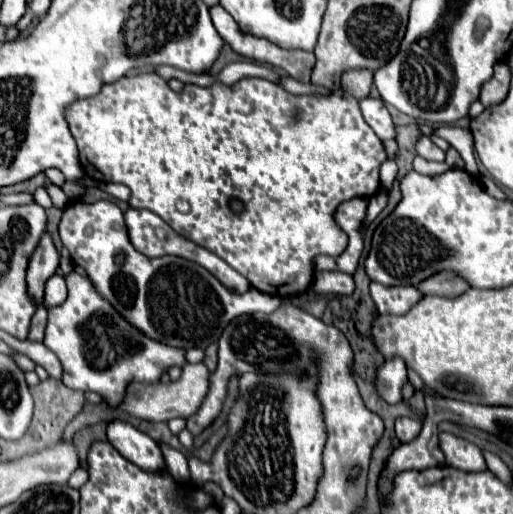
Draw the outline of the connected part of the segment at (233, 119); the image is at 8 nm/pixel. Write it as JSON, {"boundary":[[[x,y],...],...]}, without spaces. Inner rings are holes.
{"boundary":[[[153,72],[135,74],[135,76],[123,76],[117,82],[103,84],[101,92],[91,98],[77,100],[67,110],[67,122],[73,132],[73,138],[79,146],[79,162],[83,166],[85,175],[98,182],[119,182],[131,188],[129,206],[151,210],[157,216],[161,216],[177,234],[193,240],[195,244],[201,244],[215,252],[219,258],[223,258],[231,268],[235,268],[239,274],[243,274],[249,284],[265,294],[275,294],[279,298],[291,298],[305,292],[311,286],[313,280],[313,260],[315,256],[341,256],[347,248],[347,234],[335,224],[333,212],[335,208],[351,200],[355,196],[369,198],[379,190],[379,166],[387,160],[387,150],[383,140],[375,134],[375,130],[365,122],[361,116],[359,100],[347,94],[345,90],[333,90],[331,94],[305,94],[305,96],[293,96],[285,92],[281,86],[265,80],[265,78],[243,78],[235,86],[223,86],[213,84],[209,88],[197,86],[197,84],[185,84],[181,92],[173,92],[169,84],[159,78]],[[239,198],[245,204],[245,210],[241,214],[235,214],[229,208],[229,200]]]}

